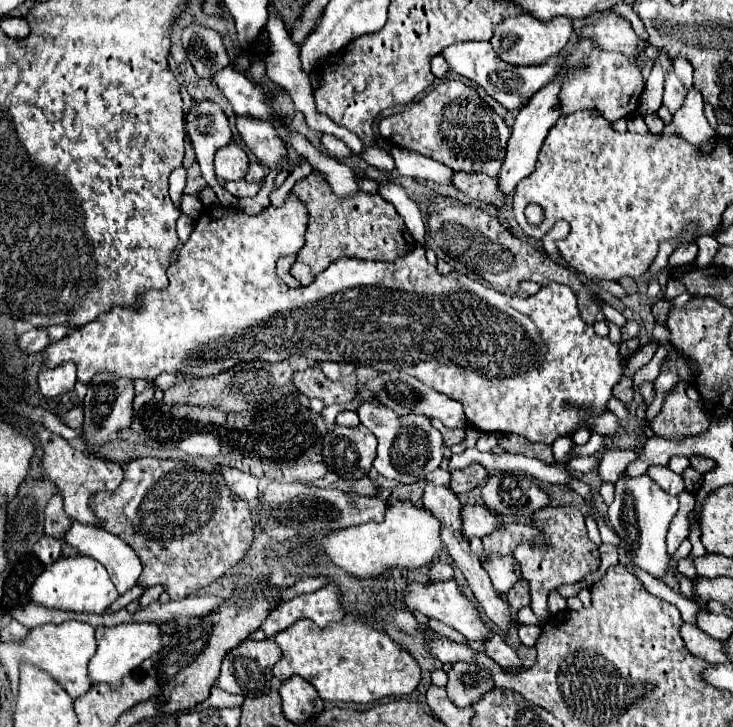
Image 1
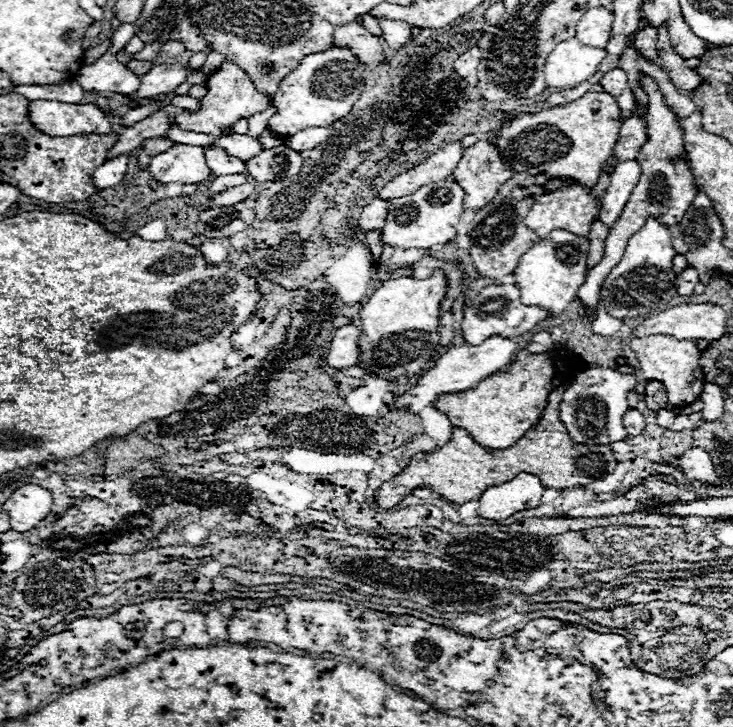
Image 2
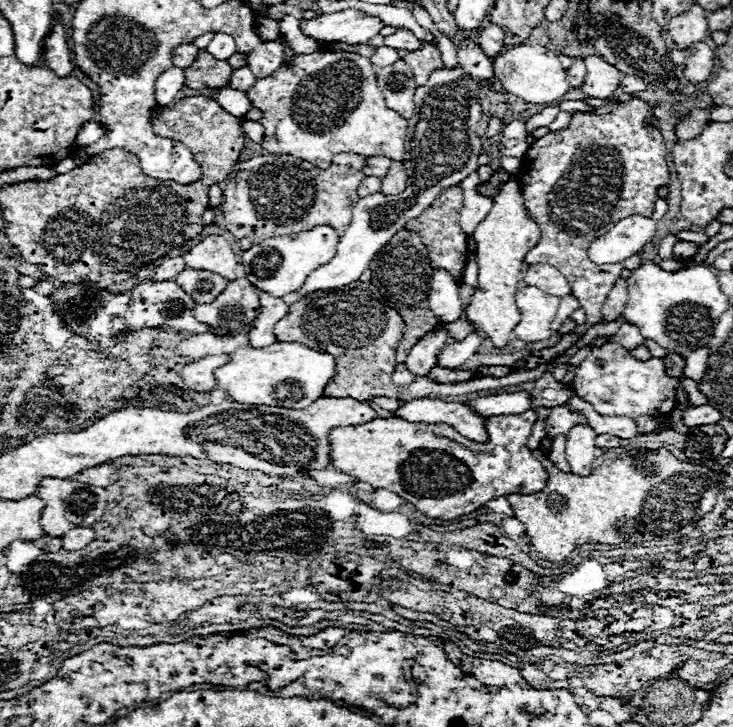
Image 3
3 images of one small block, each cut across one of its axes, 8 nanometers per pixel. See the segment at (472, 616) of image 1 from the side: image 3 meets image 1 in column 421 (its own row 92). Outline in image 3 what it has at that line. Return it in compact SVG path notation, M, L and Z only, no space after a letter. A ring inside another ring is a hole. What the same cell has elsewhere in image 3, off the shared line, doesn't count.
M586 56L586 76L582 84L582 92L590 98L606 98L610 96L622 78L622 72L616 70L612 64L602 60L600 56Z

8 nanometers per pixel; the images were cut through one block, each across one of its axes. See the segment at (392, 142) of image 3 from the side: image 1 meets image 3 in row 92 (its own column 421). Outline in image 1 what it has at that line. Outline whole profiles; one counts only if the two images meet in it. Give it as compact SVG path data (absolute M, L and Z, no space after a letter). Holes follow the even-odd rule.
M292 194L286 196L282 206L278 206L278 208L268 206L258 216L246 216L240 210L232 210L232 208L224 208L224 206L206 208L202 212L202 216L196 220L196 226L194 226L194 232L192 232L190 240L180 248L178 262L172 264L168 268L168 272L166 272L168 280L170 280L168 288L144 292L144 294L140 294L140 298L136 298L136 308L134 310L116 306L110 312L104 312L104 316L100 316L98 320L72 330L60 342L50 344L44 350L46 368L56 368L62 362L72 360L78 366L78 380L80 382L88 382L96 372L104 372L104 370L106 372L116 372L118 376L146 380L146 378L156 378L162 372L178 372L178 374L188 374L188 376L214 376L214 374L220 374L220 370L228 370L228 368L232 368L232 366L236 366L240 362L258 360L258 358L266 360L266 362L280 362L284 358L290 358L292 354L300 354L300 356L306 356L306 358L316 360L316 362L322 362L322 360L350 362L354 366L374 368L376 372L404 370L406 374L418 378L420 382L434 388L436 392L458 400L464 406L466 420L472 426L476 426L478 430L492 432L492 434L512 432L512 434L520 434L520 436L528 438L530 442L542 442L542 444L548 444L548 446L556 438L570 436L578 428L584 428L586 418L602 414L606 410L604 406L612 398L612 388L622 378L622 364L624 362L618 356L618 344L612 344L608 338L596 336L592 326L586 324L580 318L580 312L578 312L578 306L576 306L576 296L566 284L550 282L550 284L542 286L542 290L538 294L528 296L528 298L506 296L506 294L500 294L500 292L496 292L496 290L492 290L492 288L488 288L488 286L460 274L458 270L450 270L448 274L440 276L436 266L426 260L424 246L416 246L408 256L404 256L404 258L400 258L396 262L372 262L372 278L370 278L370 262L366 262L366 260L362 262L362 260L356 260L356 258L338 258L330 268L326 268L320 276L316 276L310 286L300 288L300 290L292 290L276 276L276 260L280 256L288 256L288 252L300 252L302 250L306 224L308 224L308 210L306 210L304 202L300 198L296 198L296 196L292 196Z

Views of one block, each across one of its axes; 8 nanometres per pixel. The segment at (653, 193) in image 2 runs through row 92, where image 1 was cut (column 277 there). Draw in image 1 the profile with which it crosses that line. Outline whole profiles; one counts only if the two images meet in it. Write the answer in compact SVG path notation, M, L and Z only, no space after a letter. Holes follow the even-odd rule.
M244 640L244 644L240 644L236 650L228 652L228 656L222 662L222 672L218 676L216 686L230 692L230 694L242 694L246 698L256 698L256 696L264 696L264 692L270 692L272 686L272 666L280 660L282 652L280 648L274 644L274 640L264 640L264 642L256 642L256 640Z

